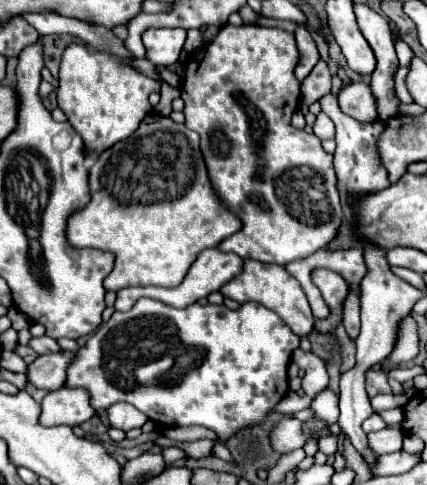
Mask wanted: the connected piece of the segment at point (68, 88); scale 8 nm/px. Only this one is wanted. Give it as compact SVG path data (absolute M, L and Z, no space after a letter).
M73 43L65 49L61 59L57 105L67 115L73 129L81 135L87 147L87 157L97 159L101 151L137 131L139 123L153 109L147 97L157 89L159 85L153 79L149 81L149 77L129 69L129 65L119 61L119 57Z

